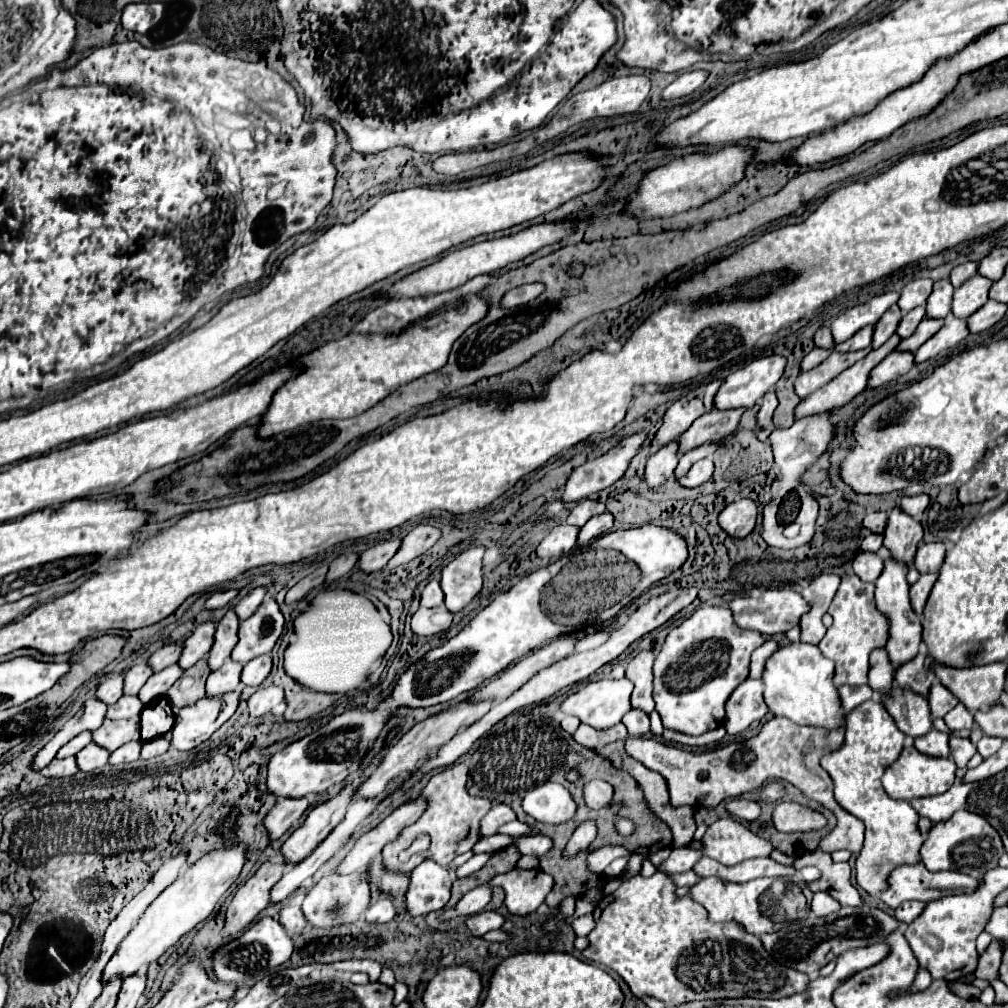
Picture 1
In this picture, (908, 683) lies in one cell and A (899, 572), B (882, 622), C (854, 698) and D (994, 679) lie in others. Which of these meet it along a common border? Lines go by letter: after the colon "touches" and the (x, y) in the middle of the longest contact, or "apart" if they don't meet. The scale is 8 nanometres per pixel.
A: touches (905, 662)
B: apart
C: apart
D: touches (933, 671)

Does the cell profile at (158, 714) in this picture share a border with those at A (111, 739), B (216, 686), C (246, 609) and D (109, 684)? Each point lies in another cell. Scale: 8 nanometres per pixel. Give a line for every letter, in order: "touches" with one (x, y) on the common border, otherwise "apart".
A: touches (139, 728)
B: apart
C: apart
D: apart

